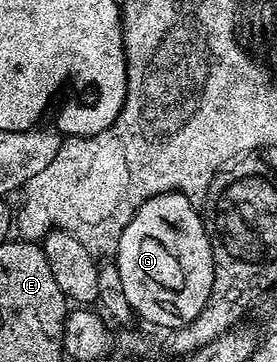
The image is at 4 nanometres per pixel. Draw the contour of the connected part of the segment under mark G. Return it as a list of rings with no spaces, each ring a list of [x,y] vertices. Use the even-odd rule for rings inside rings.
[[[160,192],[150,197],[134,214],[134,218],[122,230],[120,241],[114,246],[114,261],[122,278],[127,301],[141,320],[148,324],[157,324],[163,330],[171,330],[194,322],[210,298],[214,282],[214,262],[212,261],[212,241],[204,226],[197,205],[181,192]]]

